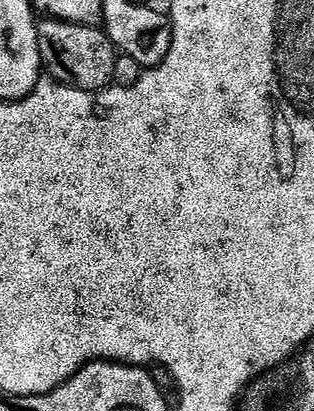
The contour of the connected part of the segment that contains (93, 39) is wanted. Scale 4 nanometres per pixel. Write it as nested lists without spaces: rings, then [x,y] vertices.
[[[50,18],[40,19],[38,26],[43,67],[50,79],[86,92],[98,92],[114,81],[117,49],[102,27],[90,28]]]

